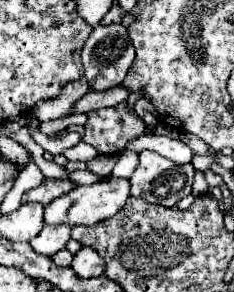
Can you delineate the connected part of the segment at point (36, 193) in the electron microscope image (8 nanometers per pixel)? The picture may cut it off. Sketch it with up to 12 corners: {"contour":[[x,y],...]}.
{"contour":[[49,179],[23,193],[23,203],[49,205],[69,193],[69,179]]}

